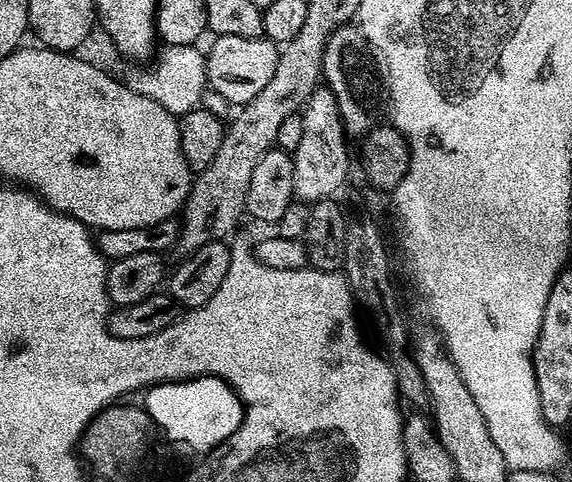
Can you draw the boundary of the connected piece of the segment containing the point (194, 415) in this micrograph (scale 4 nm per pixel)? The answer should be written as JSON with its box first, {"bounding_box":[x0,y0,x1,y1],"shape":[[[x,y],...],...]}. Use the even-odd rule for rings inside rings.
{"bounding_box":[126,375,249,437],"shape":[[[198,375],[193,381],[172,381],[169,383],[153,383],[142,388],[141,393],[126,396],[126,405],[141,405],[143,423],[221,423],[225,427],[217,427],[213,431],[223,431],[231,437],[231,431],[237,437],[245,425],[245,413],[249,409],[239,388],[229,385],[224,379],[215,375]],[[151,387],[155,395],[151,395]]]}

